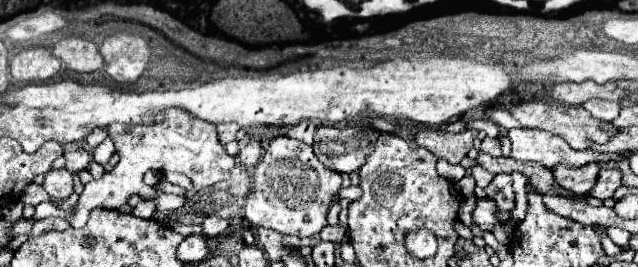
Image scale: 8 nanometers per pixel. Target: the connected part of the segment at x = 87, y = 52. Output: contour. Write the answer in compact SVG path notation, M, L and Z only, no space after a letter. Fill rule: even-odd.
M66 37L54 45L52 53L76 73L92 73L102 67L98 47L84 37Z

